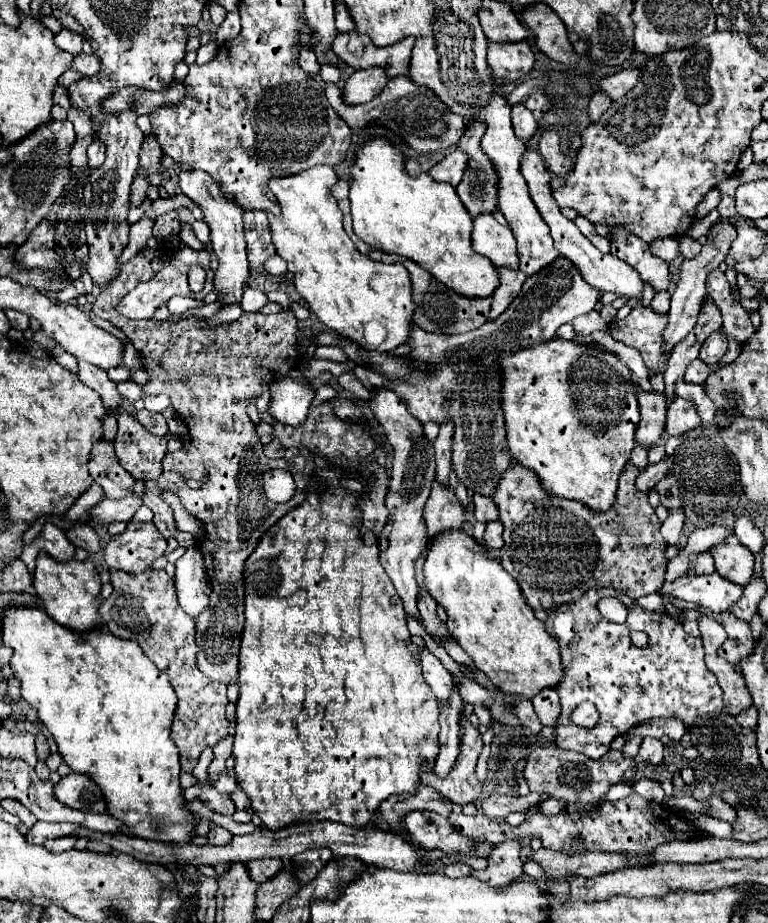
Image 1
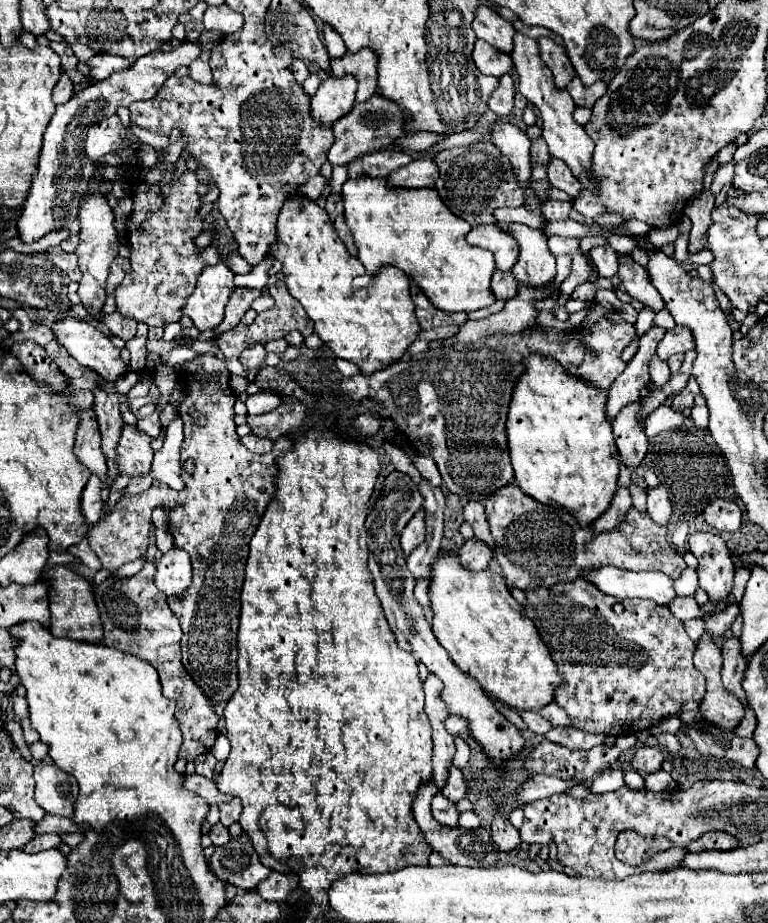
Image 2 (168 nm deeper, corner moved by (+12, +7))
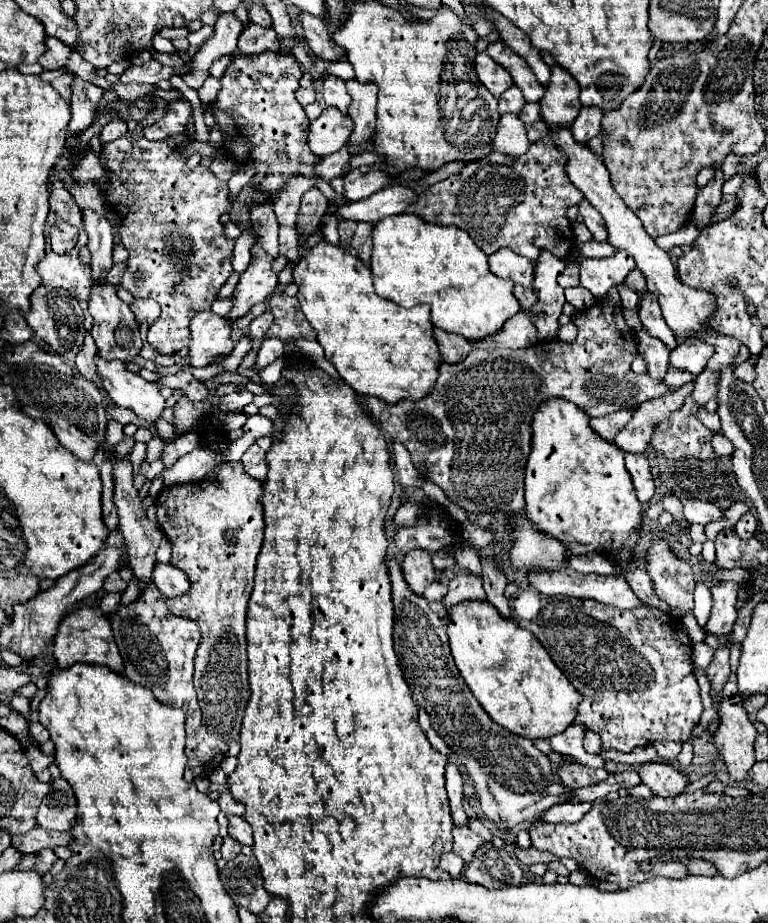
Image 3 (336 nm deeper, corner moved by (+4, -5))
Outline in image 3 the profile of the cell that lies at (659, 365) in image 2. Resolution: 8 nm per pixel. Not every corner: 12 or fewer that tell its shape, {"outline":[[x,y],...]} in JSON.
{"outline":[[645,329],[637,331],[637,349],[647,373],[663,381],[669,349]]}

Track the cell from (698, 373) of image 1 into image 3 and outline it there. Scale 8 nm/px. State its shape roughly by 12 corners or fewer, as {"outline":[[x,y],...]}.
{"outline":[[669,367],[665,383],[669,387],[681,385],[695,379],[689,371],[677,371]]}

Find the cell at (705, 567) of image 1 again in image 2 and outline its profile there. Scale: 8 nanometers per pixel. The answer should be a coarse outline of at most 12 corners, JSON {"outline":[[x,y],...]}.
{"outline":[[687,567],[675,581],[679,597],[693,597],[697,571]]}

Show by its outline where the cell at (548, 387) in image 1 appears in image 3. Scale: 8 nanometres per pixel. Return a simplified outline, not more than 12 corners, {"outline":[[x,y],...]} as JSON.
{"outline":[[565,399],[533,415],[525,515],[625,565],[643,505]]}

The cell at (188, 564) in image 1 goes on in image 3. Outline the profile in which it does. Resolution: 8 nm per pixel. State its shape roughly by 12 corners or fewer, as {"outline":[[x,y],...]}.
{"outline":[[155,563],[153,581],[169,599],[189,589],[189,577],[171,563]]}

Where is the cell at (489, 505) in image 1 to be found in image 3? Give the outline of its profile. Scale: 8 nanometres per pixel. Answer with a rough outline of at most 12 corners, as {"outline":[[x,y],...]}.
{"outline":[[481,559],[487,601],[503,617],[511,617],[503,595],[507,577],[493,559]]}

